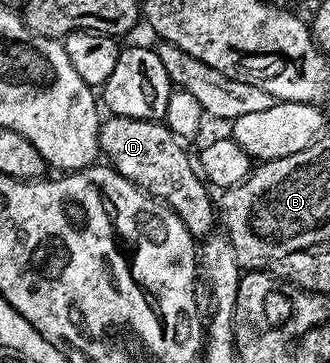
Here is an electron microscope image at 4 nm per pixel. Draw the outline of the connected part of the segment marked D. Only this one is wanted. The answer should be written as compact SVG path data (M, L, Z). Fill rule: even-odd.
M105 116L100 123L100 153L106 158L107 164L116 172L120 173L130 183L134 183L143 193L149 193L151 197L160 201L190 231L194 239L204 239L213 232L218 221L218 211L214 206L214 197L211 197L209 186L203 176L198 172L197 166L188 158L188 153L175 135L168 130L168 126L158 121L147 121L146 119L130 119L129 117Z

